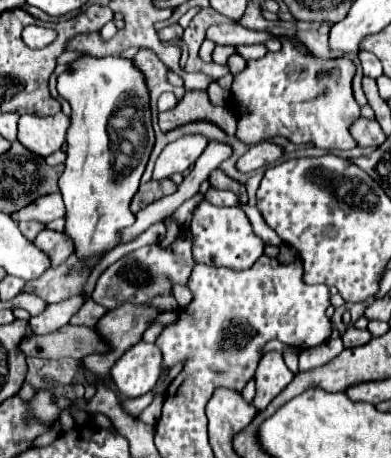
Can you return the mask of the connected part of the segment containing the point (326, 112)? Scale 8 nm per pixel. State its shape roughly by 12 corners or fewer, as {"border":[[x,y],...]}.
{"border":[[299,37],[233,77],[235,137],[353,149],[355,63]]}

